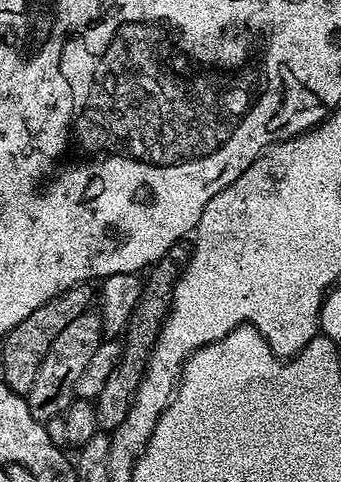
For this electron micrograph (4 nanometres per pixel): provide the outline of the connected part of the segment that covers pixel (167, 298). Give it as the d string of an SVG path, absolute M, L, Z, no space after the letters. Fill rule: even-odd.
M181 242L170 246L170 250L158 261L152 265L146 276L146 283L143 285L140 301L134 306L130 314L128 324L122 333L123 352L120 360L110 371L110 376L102 388L102 392L96 396L94 403L96 406L96 426L109 434L115 430L122 418L132 405L134 394L144 377L144 368L148 364L148 353L156 345L156 339L160 333L160 326L164 323L164 317L168 314L168 309L172 302L172 287L178 282L181 272L188 265L190 248L187 243Z

